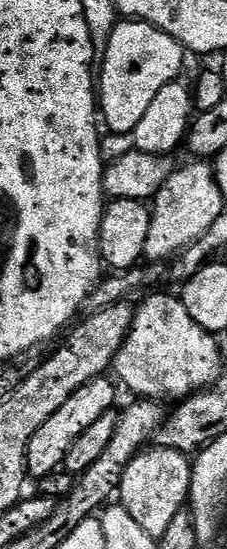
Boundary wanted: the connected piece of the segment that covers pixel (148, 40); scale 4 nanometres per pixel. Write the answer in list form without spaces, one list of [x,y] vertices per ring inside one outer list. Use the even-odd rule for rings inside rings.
[[[137,19],[119,20],[111,33],[111,38],[108,39],[106,50],[100,56],[100,72],[96,77],[96,96],[105,128],[107,125],[110,133],[133,134],[136,123],[144,119],[152,99],[156,99],[156,94],[163,87],[168,87],[168,83],[177,81],[183,76],[182,64],[185,63],[186,57],[188,58],[188,53],[182,48],[182,44],[172,39],[172,35],[168,35],[162,29]]]

